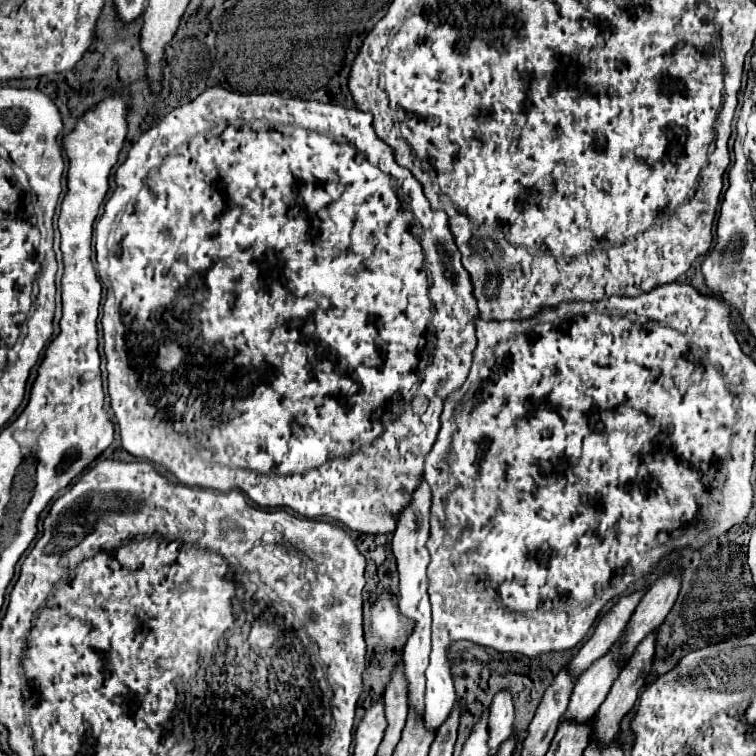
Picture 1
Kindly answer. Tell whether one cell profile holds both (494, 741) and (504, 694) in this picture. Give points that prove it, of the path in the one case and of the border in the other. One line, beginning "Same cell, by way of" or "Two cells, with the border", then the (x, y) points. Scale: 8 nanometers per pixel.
Same cell, by way of (501, 718)

